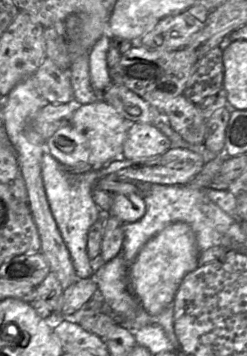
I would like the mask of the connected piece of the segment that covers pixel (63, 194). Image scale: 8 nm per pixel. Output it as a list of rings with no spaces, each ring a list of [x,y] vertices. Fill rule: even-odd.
[[[47,151],[42,156],[41,176],[50,210],[69,250],[77,276],[79,278],[89,278],[94,272],[86,251],[87,233],[89,228],[100,217],[100,209],[92,199],[92,190],[95,182],[101,176],[98,170],[71,173],[66,166],[59,163]]]

